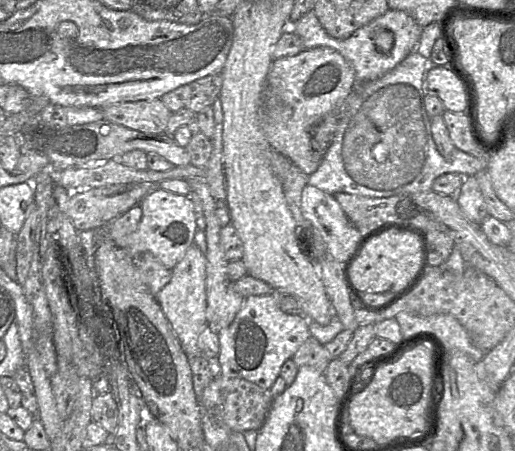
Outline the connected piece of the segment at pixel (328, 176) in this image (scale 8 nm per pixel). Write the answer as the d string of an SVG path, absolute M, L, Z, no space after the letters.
M412 51L403 61L401 61L396 67L391 71L387 72L383 76L371 80L368 82L361 82L362 85L357 87L352 87L352 91L346 98L346 100L339 105L341 111L339 113L339 125L337 130L337 135L334 141L330 145L326 154L323 156L320 165L315 172L308 175L308 185L316 187L322 191L329 194L334 193L347 193L351 195L359 195L365 197L391 197L399 194L409 194L409 193L420 193L432 190L432 184L436 177L446 174L446 173L459 173L462 175L474 175L480 171L484 171L487 168L487 162L480 160L479 158L465 153L458 148L454 148L454 151L450 159L445 159L437 150L435 142L431 133L431 121L425 109L424 102L424 79L427 71L429 70L429 60L423 57L416 51Z

